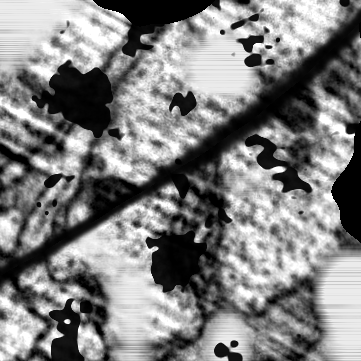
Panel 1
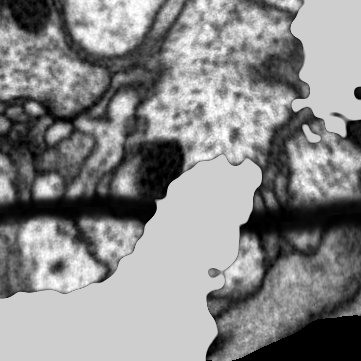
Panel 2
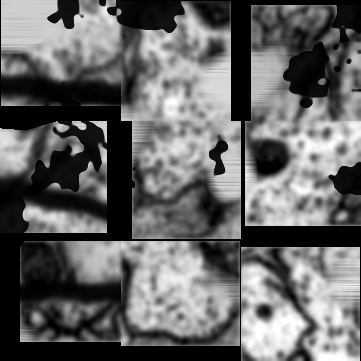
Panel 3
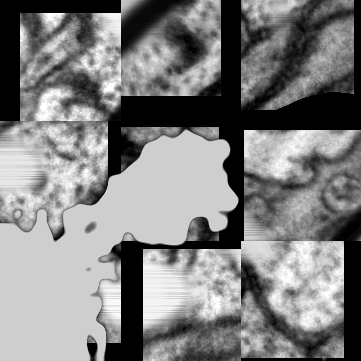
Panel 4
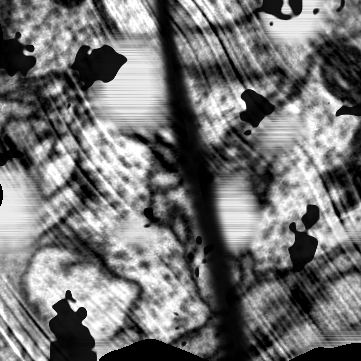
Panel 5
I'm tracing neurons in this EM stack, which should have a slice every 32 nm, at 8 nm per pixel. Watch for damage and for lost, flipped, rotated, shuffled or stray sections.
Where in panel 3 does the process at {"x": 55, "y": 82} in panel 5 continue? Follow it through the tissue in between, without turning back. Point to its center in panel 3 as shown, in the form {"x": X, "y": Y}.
{"x": 37, "y": 320}

